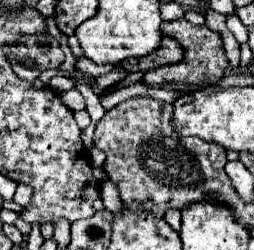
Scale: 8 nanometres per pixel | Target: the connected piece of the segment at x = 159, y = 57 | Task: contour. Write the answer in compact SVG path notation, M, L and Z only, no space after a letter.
M168 35L162 37L162 47L156 49L154 53L146 55L146 57L140 57L140 59L128 59L124 63L120 63L124 69L128 71L150 71L150 69L156 69L156 67L162 67L162 65L170 65L170 63L178 63L182 61L182 47L180 43Z

